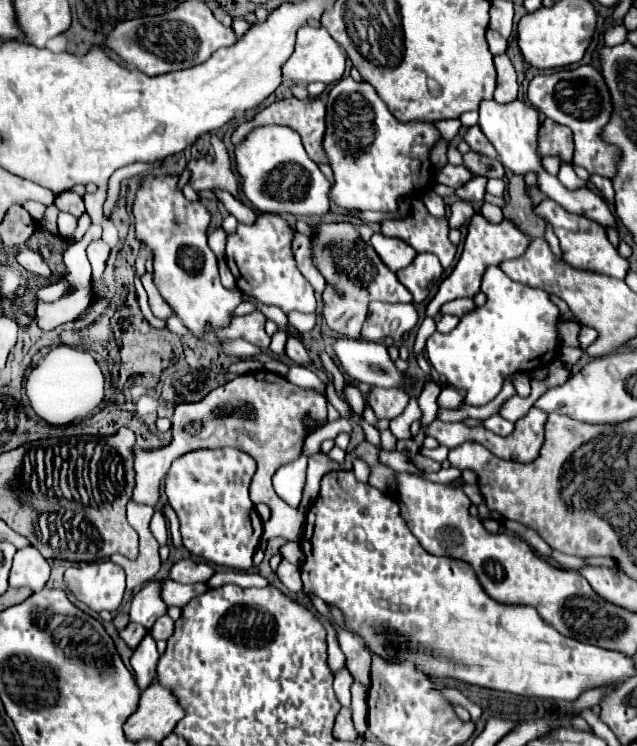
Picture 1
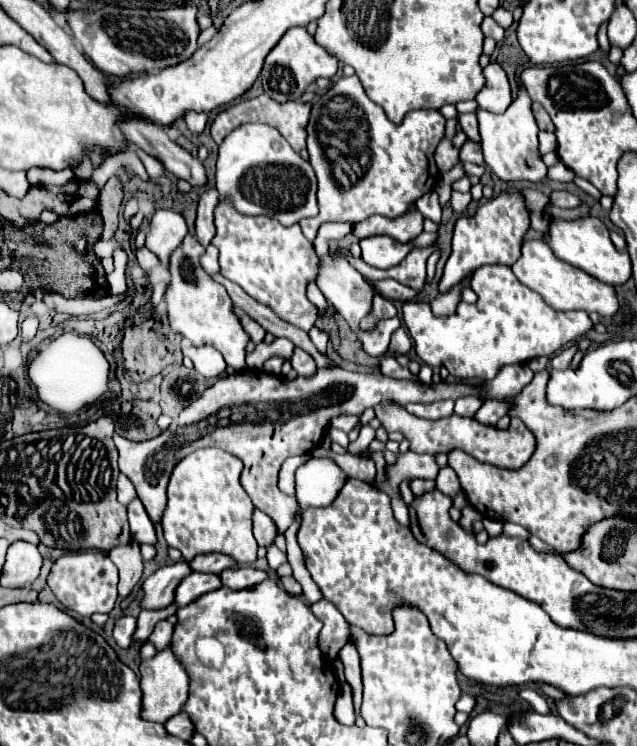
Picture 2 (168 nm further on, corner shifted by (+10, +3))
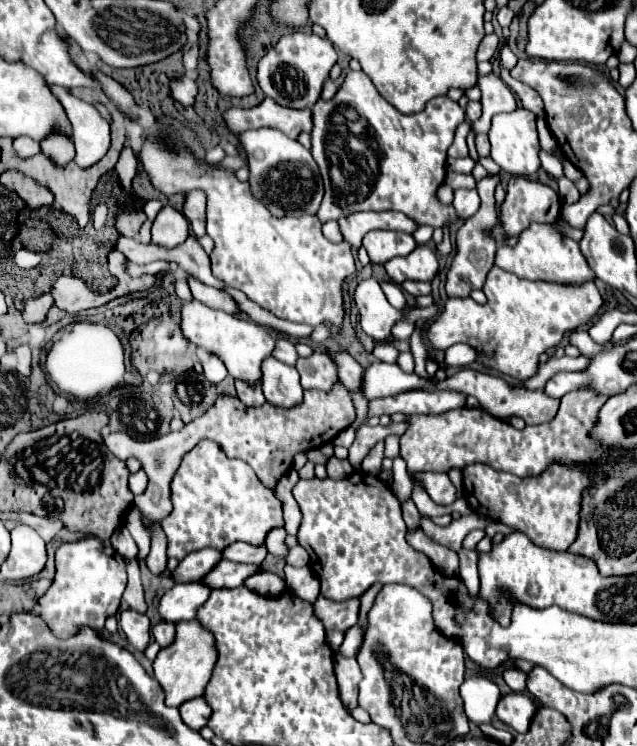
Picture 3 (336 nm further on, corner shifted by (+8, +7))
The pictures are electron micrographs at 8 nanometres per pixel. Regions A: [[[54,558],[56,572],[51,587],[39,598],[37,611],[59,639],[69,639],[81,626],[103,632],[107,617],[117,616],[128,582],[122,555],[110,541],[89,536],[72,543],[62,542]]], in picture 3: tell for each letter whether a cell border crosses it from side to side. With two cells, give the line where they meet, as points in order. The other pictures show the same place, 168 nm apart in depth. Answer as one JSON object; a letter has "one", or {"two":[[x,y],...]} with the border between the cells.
{"A":"one"}

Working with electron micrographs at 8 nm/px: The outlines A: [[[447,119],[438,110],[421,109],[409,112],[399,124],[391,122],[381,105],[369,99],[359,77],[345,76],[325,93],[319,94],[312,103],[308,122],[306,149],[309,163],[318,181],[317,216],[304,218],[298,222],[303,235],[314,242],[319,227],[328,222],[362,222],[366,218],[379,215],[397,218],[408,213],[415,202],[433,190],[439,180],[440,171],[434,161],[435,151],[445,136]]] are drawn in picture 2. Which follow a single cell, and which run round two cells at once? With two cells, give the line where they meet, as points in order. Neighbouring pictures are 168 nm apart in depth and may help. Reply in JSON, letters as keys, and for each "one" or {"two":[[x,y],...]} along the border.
{"A":"one"}

